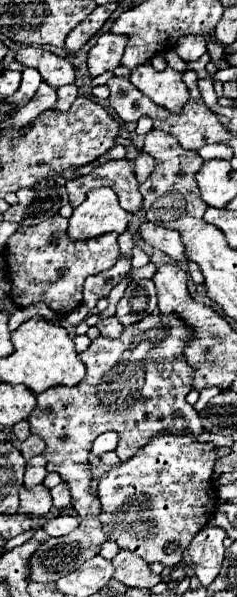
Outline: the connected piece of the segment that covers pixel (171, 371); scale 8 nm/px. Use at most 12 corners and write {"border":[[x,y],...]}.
{"border":[[151,315],[37,397],[31,433],[81,519],[99,517],[89,451],[131,459],[157,433],[205,431],[187,405],[191,337]]}

